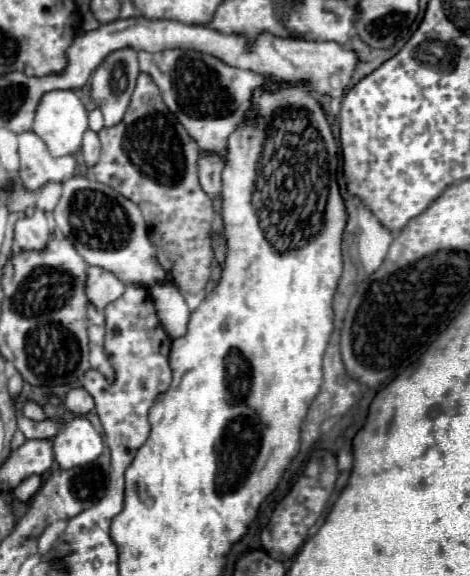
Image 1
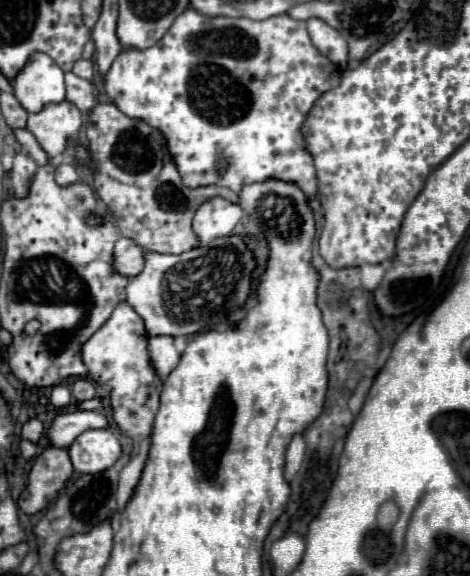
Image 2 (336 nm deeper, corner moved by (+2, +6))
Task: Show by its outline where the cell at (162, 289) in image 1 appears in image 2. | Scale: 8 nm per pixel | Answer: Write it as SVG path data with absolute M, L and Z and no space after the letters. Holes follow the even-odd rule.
M153 336L153 338L149 338L149 356L151 356L153 368L157 370L159 378L165 380L165 376L179 362L179 352L175 348L175 338L173 336Z

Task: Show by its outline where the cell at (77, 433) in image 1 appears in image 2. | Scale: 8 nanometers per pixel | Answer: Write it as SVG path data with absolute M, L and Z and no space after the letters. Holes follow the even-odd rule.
M85 430L69 446L69 458L77 472L99 474L111 468L121 456L121 446L109 430Z

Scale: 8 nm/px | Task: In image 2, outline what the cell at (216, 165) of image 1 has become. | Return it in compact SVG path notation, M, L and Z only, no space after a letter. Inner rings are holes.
M213 196L197 208L193 218L193 230L205 244L213 238L231 234L241 216L243 210L239 208L239 204L233 204L221 196Z

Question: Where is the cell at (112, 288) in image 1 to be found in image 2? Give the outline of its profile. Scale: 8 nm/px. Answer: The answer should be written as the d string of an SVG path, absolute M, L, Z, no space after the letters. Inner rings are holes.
M119 238L113 250L113 270L127 278L137 276L143 268L143 254L145 250L137 246L133 240Z

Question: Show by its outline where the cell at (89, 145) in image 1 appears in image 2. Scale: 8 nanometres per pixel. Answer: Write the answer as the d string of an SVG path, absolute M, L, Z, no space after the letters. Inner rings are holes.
M73 72L65 74L65 86L67 86L67 100L73 102L81 112L93 110L97 104L97 98L93 96L93 86L89 80L83 80L75 76Z

